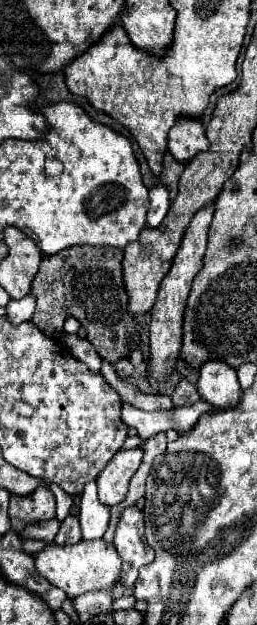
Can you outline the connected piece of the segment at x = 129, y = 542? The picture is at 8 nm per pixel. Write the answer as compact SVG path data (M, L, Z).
M130 506L120 514L114 546L122 558L120 584L130 590L138 578L138 570L154 560L154 552L144 540L144 516L136 506Z

